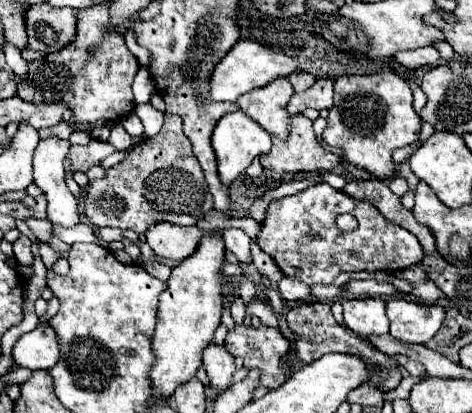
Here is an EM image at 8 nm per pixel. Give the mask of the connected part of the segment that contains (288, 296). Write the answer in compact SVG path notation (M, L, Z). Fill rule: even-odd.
M281 278L277 284L277 290L283 300L287 302L305 302L311 300L311 290L307 284L293 280L293 278Z

